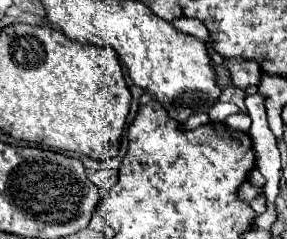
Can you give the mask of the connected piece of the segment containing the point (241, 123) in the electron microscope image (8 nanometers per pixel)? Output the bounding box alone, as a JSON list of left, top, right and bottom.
[225,112,251,132]

